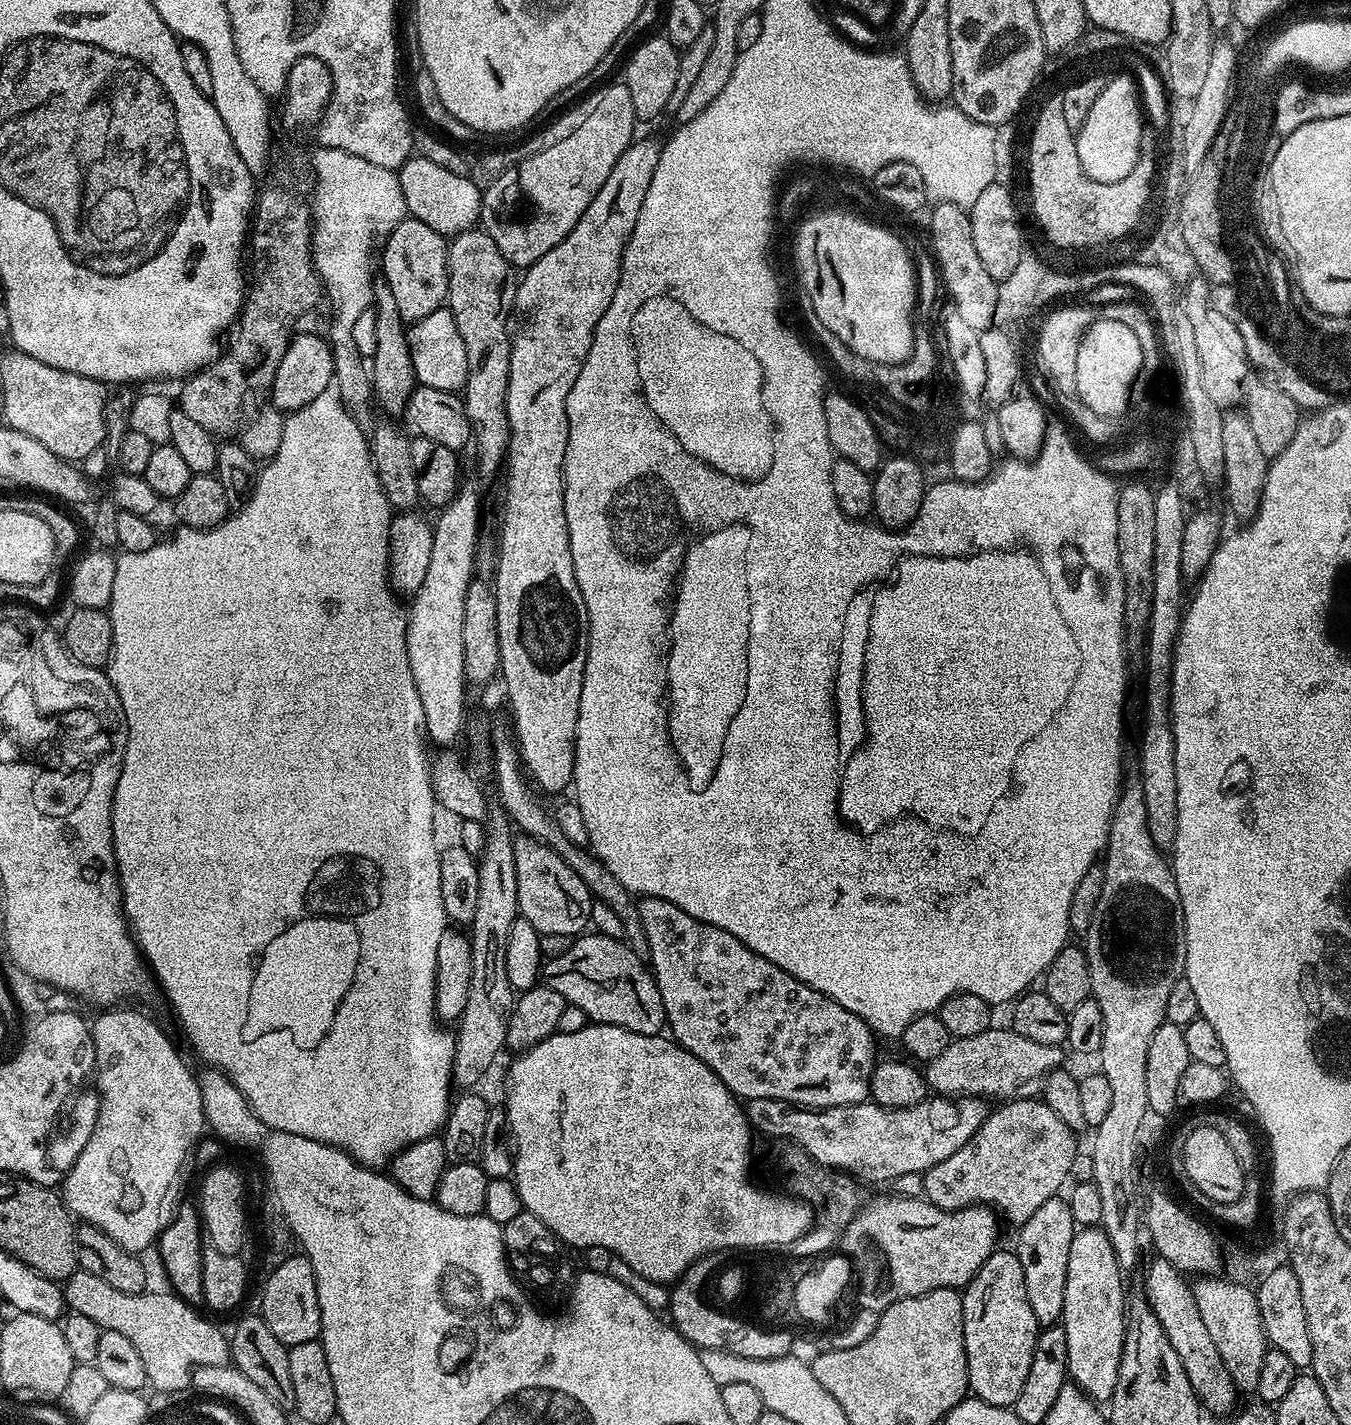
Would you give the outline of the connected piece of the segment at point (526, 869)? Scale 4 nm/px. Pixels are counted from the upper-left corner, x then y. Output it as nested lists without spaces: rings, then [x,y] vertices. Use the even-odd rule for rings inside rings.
[[[523,834],[512,842],[514,870],[518,882],[518,912],[534,930],[544,935],[568,935],[576,938],[589,927],[594,897],[566,862],[550,846]],[[585,927],[585,928],[584,928]],[[584,928],[584,929],[583,929]]]

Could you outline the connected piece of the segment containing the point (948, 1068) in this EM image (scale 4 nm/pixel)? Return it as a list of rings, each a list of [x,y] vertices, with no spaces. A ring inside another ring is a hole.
[[[993,1026],[982,1034],[974,1034],[974,1038],[953,1039],[938,1058],[927,1061],[922,1073],[933,1093],[949,1098],[979,1096],[996,1099],[996,1102],[1030,1100],[1041,1095],[1048,1073],[1063,1065],[1060,1063],[1064,1056],[1060,1051],[1055,1044],[1034,1042],[1011,1027]]]

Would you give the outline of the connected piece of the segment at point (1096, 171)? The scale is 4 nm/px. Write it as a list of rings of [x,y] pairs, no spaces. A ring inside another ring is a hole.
[[[1116,76],[1105,83],[1102,94],[1098,94],[1094,106],[1090,106],[1080,131],[1075,133],[1078,162],[1094,182],[1109,184],[1126,178],[1140,157],[1140,144],[1146,138],[1146,120],[1142,115],[1137,81],[1128,76]]]

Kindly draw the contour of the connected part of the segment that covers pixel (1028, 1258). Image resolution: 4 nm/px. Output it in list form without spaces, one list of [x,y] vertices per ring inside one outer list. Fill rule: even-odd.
[[[1054,1195],[1046,1202],[1042,1202],[1042,1206],[1038,1206],[1034,1214],[1030,1214],[1028,1221],[1019,1225],[1020,1237],[1016,1240],[1014,1251],[1016,1257],[1022,1262],[1022,1274],[1026,1274],[1026,1298],[1030,1302],[1030,1310],[1034,1310],[1034,1318],[1041,1326],[1061,1323],[1066,1302],[1066,1261],[1070,1259],[1070,1242],[1074,1242],[1077,1231],[1078,1226],[1074,1222],[1067,1199],[1059,1195]]]

